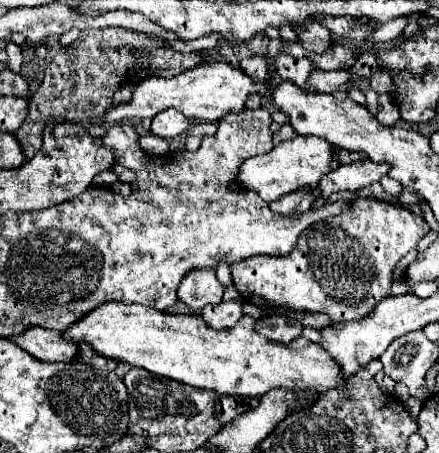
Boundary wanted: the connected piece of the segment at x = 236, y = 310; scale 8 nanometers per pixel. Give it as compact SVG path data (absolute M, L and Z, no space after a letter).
M222 302L218 306L206 306L202 310L204 322L214 330L232 328L242 316L242 302Z

